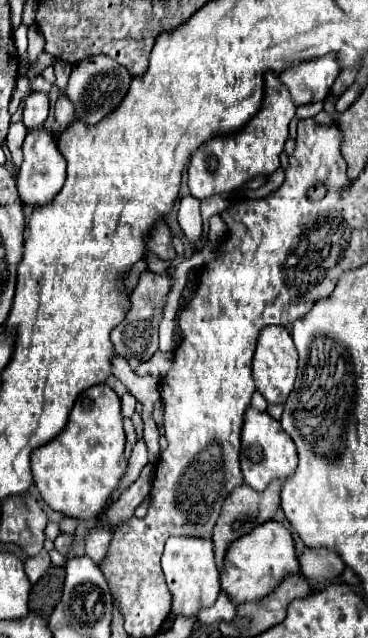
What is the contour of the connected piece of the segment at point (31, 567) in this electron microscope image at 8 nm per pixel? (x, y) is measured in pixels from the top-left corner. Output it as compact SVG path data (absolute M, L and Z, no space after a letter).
M42 551L42 553L38 553L36 557L30 557L30 559L26 561L26 575L28 575L30 583L36 583L36 581L46 573L48 567L50 567L48 551Z

